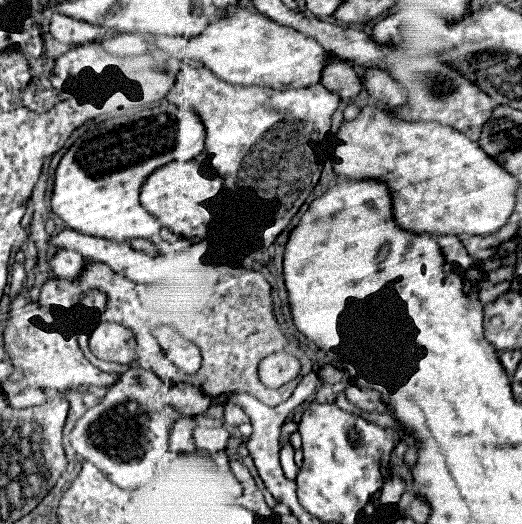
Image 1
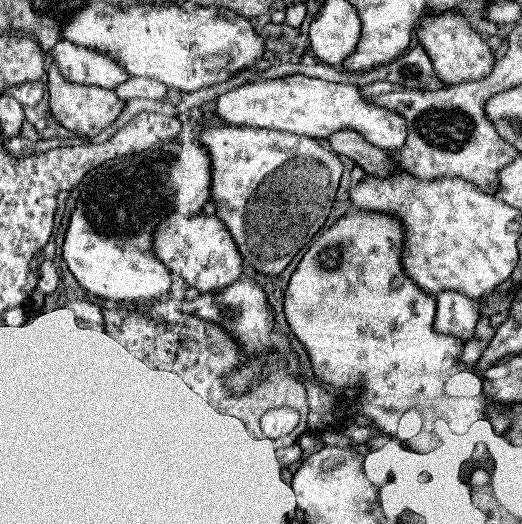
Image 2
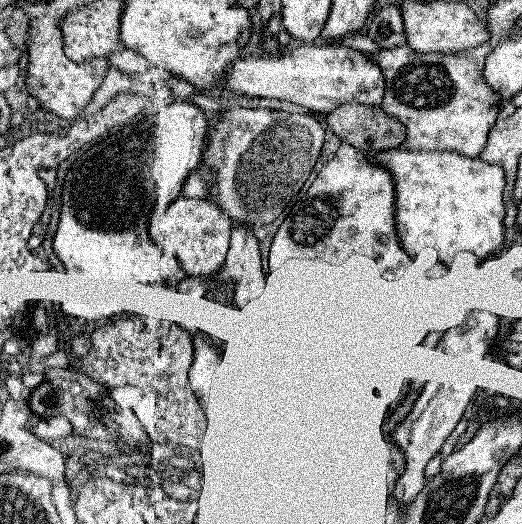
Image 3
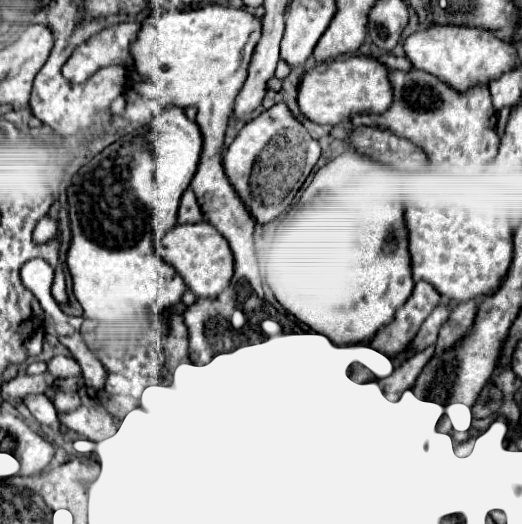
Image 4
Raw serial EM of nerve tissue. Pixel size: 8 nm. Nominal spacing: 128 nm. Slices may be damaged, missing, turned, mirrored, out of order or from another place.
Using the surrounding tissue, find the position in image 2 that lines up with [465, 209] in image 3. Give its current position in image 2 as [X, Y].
[483, 251]

